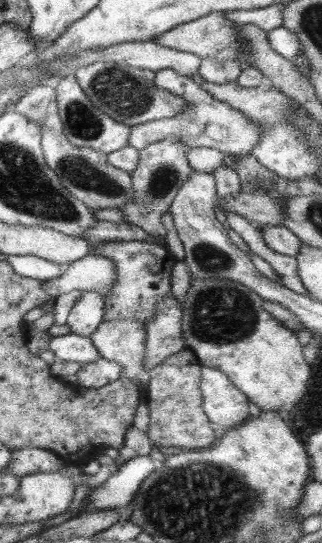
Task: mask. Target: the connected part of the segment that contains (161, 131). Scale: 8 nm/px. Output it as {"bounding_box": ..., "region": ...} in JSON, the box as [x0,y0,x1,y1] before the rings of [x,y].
{"bounding_box":[128,69,263,159],"region":[[[162,69],[155,72],[154,83],[158,87],[167,89],[174,95],[182,97],[186,101],[186,110],[176,117],[129,126],[128,146],[141,150],[149,143],[173,135],[188,147],[213,147],[218,151],[233,155],[235,159],[239,159],[239,157],[251,153],[254,146],[260,141],[263,132],[260,126],[248,119],[244,113],[240,113],[240,111],[236,111],[226,103],[212,97],[191,77],[181,75],[172,69]]]}

